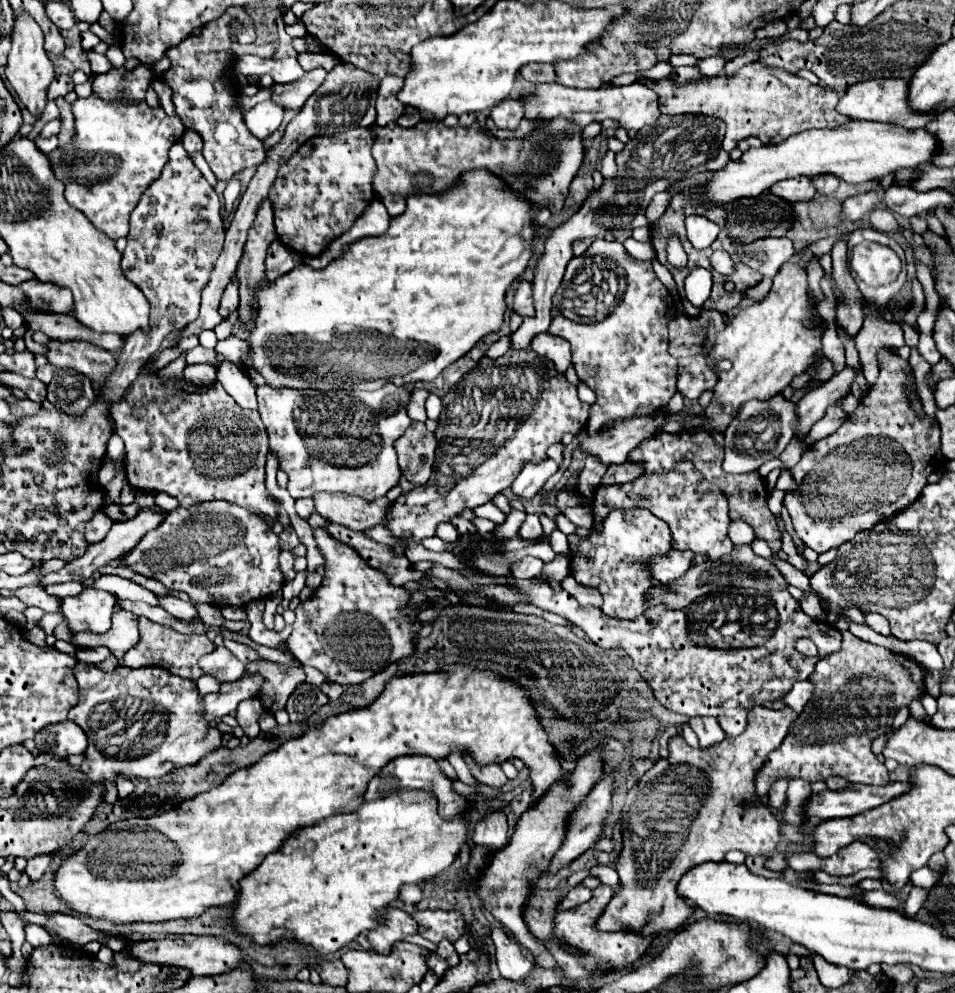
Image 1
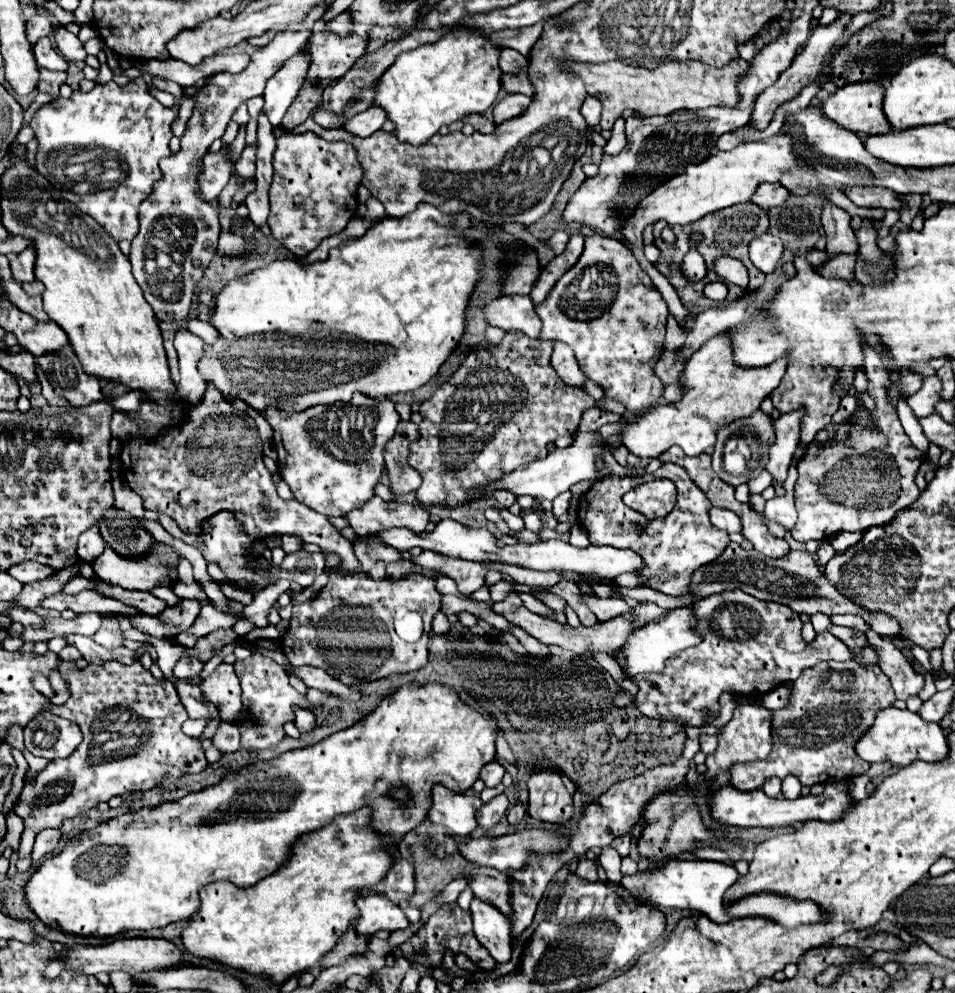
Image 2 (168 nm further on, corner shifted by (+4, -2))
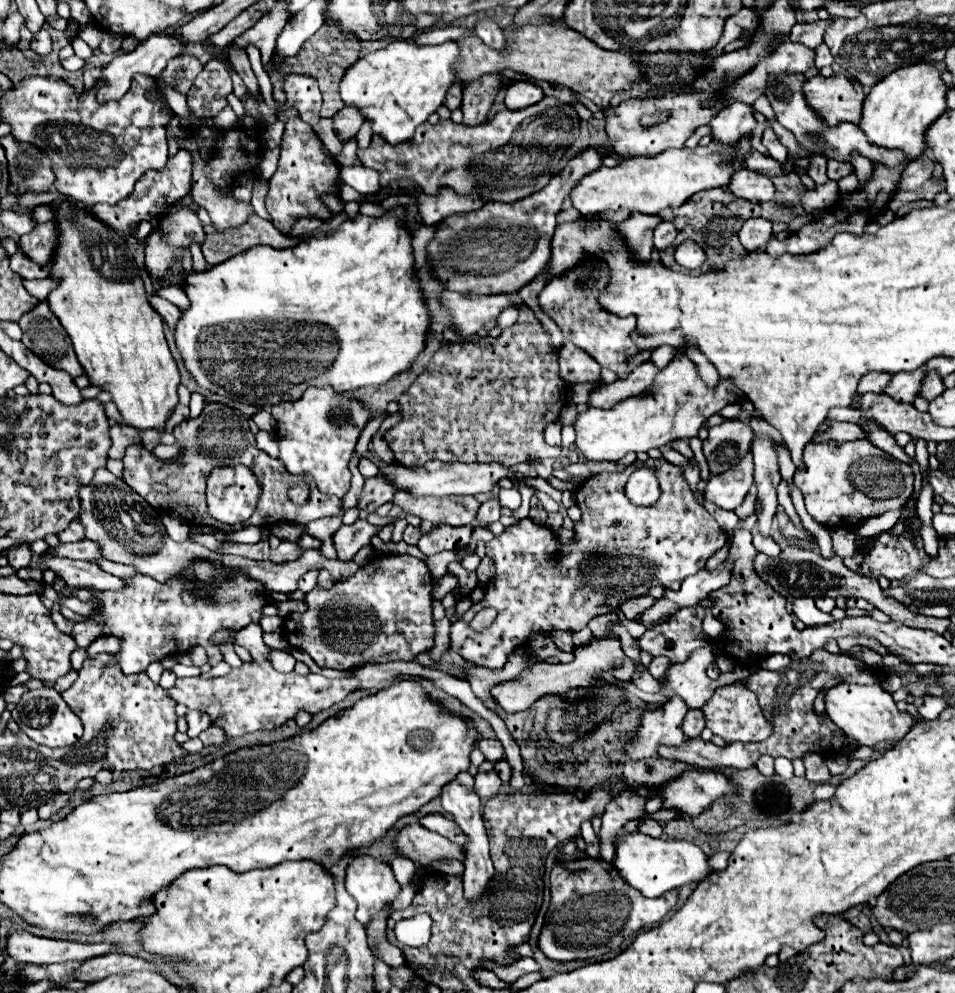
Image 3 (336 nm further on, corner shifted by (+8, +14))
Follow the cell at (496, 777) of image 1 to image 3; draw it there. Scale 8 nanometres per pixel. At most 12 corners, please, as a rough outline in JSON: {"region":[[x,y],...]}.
{"region":[[480,740],[476,746],[492,764],[502,760],[504,748],[498,740]]}

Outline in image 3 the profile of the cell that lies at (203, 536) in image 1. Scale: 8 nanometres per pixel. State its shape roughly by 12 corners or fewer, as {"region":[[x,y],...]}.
{"region":[[94,540],[60,544],[48,548],[50,554],[88,560],[104,560],[100,544]]}

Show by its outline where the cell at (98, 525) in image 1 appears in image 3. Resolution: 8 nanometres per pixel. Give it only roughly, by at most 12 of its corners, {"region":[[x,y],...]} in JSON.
{"region":[[78,520],[70,524],[62,536],[62,542],[80,542],[84,540],[84,526]]}

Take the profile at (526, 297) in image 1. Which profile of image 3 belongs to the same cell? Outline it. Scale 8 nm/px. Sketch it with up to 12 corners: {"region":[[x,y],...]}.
{"region":[[446,290],[454,328],[472,336],[506,308],[520,310],[510,294],[472,296]]}

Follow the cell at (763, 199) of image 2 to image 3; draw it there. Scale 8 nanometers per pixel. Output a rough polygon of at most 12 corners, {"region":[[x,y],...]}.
{"region":[[750,168],[728,190],[750,202],[774,198],[772,180]]}

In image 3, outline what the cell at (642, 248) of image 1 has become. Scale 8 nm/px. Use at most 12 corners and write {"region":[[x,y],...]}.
{"region":[[672,222],[654,228],[654,248],[664,250],[678,236]]}

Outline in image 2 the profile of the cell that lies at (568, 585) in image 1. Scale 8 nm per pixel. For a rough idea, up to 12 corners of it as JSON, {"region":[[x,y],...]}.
{"region":[[588,598],[600,622],[628,616],[630,606],[620,598]]}

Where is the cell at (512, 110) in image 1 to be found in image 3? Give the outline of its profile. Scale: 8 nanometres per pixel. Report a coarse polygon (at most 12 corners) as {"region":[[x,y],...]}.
{"region":[[516,80],[508,84],[504,104],[510,110],[542,100],[538,84]]}

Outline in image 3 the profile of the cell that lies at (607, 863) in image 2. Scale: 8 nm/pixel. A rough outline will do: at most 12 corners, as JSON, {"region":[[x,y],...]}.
{"region":[[622,792],[600,828],[600,854],[612,846],[628,820],[643,817],[646,800]]}

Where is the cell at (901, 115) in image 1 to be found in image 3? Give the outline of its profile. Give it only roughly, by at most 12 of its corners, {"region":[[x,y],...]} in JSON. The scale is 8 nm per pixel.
{"region":[[816,74],[804,84],[808,104],[830,122],[858,124],[860,82]]}

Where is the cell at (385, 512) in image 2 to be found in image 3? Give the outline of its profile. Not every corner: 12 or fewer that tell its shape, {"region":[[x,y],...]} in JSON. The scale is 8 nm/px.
{"region":[[396,490],[392,504],[420,520],[472,524],[474,496],[410,496]]}

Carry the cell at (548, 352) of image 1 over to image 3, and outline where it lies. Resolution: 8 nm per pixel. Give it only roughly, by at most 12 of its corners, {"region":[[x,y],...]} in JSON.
{"region":[[572,342],[560,348],[568,384],[602,382],[600,364]]}

